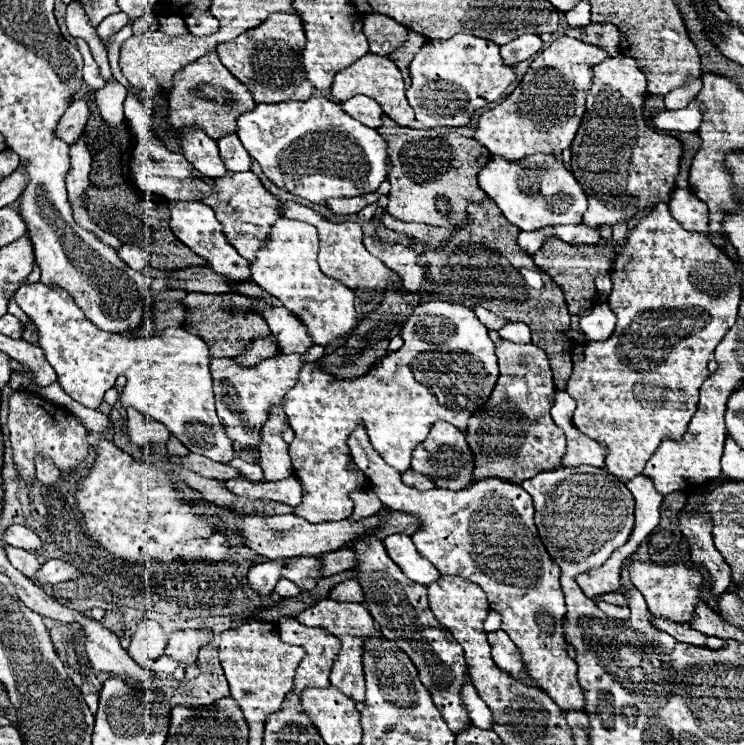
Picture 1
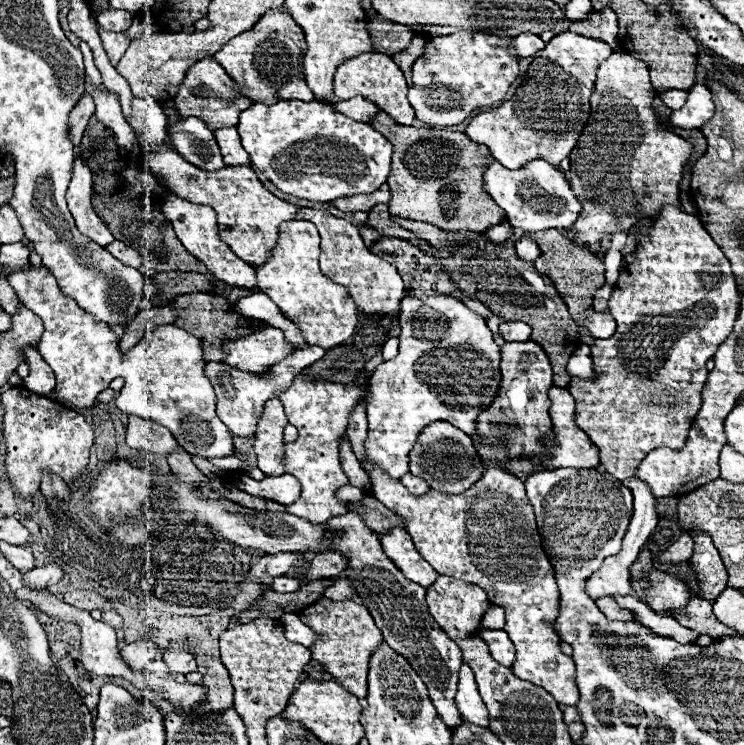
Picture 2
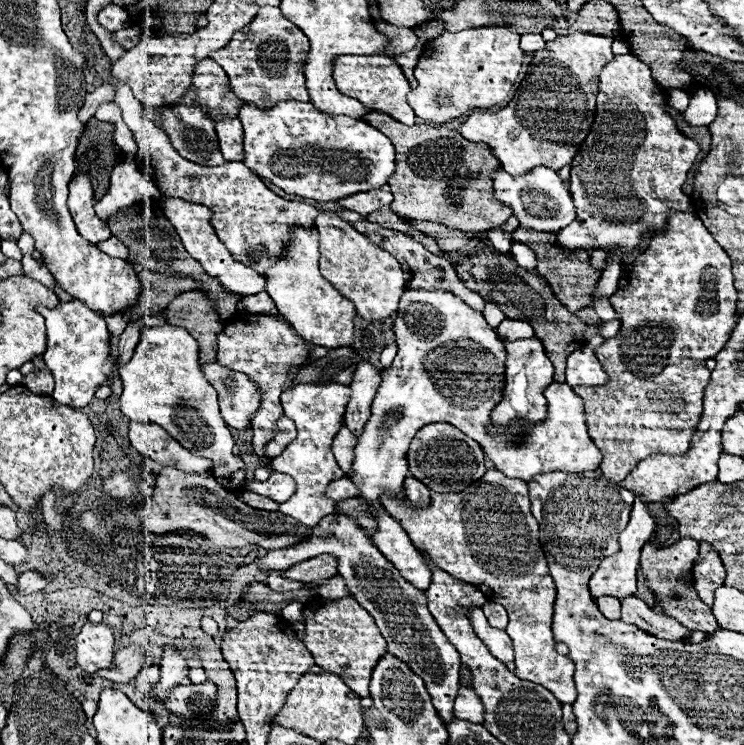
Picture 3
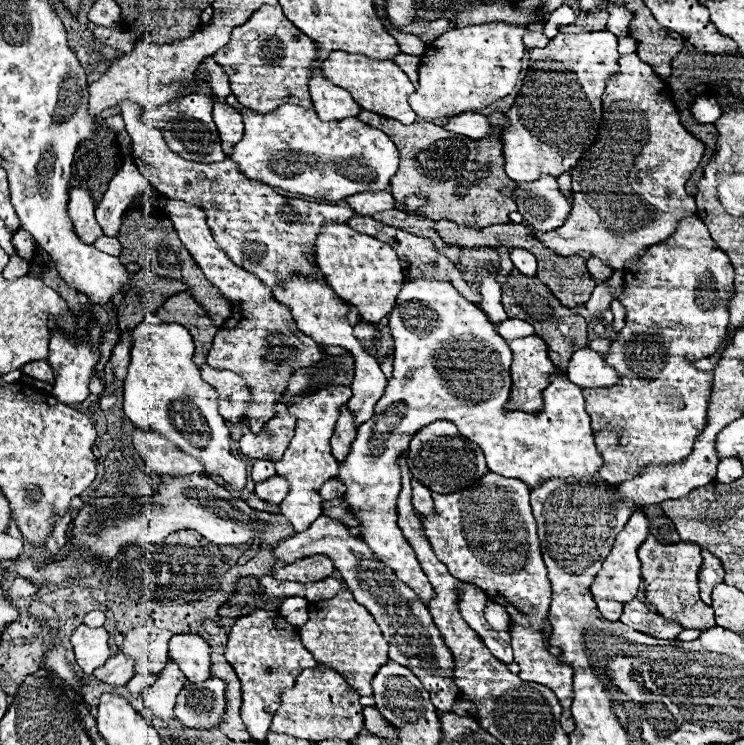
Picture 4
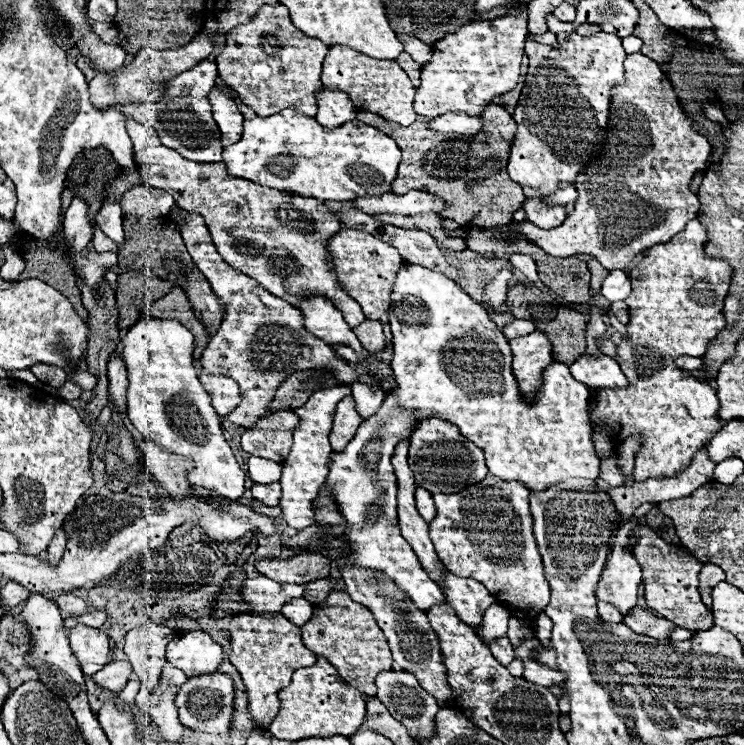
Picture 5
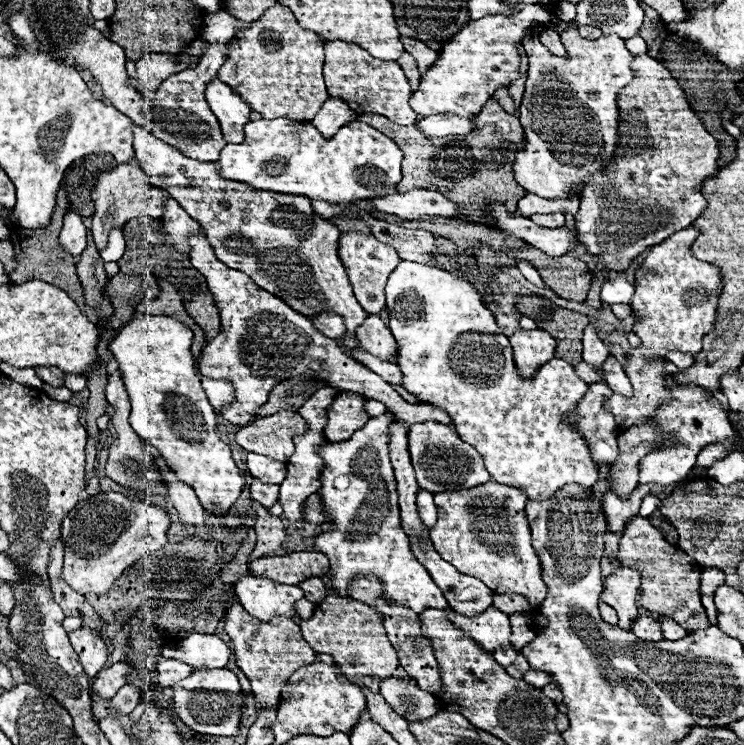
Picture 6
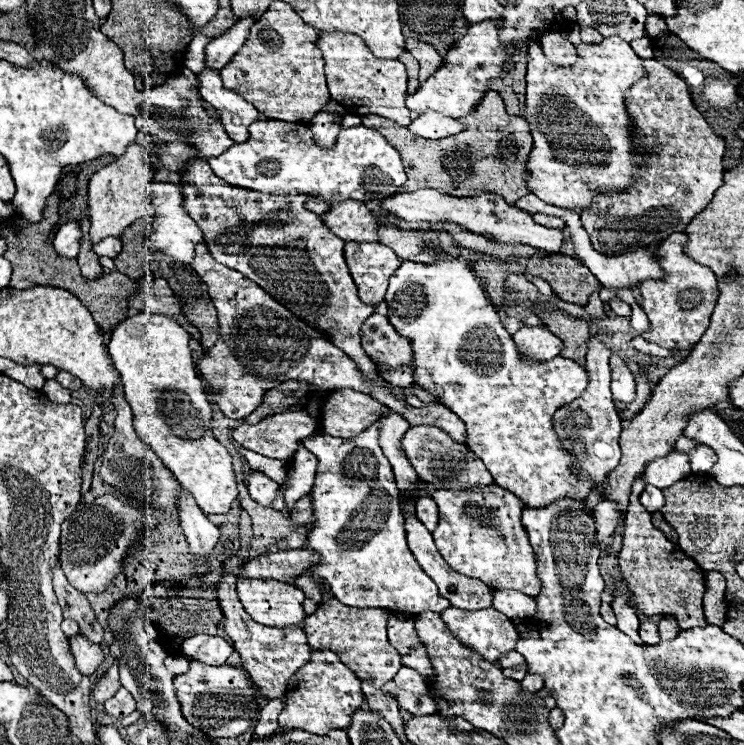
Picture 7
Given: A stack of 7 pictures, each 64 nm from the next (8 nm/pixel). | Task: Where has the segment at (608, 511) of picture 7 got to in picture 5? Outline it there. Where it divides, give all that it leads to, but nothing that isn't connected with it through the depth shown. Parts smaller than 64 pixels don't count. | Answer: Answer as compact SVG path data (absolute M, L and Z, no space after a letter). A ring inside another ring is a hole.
M704 444L704 446L694 454L694 458L692 458L692 462L688 464L688 468L682 468L682 470L680 470L678 474L674 474L674 476L668 476L668 478L648 478L648 480L644 480L644 482L634 482L632 486L612 488L612 490L610 490L610 498L612 498L612 502L614 502L614 506L616 506L616 510L624 516L624 520L628 520L628 518L632 518L634 510L636 510L638 506L646 504L646 502L658 504L658 502L662 502L662 500L684 498L684 496L692 494L696 488L700 488L702 484L710 482L712 476L714 476L714 466L716 466L716 462L712 462L712 460L708 458L706 448L708 448L708 444Z

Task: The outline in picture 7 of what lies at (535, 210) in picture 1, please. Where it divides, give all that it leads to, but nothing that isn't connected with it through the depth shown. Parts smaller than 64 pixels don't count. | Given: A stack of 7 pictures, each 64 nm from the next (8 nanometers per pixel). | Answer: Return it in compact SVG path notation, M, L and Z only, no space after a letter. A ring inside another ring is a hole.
M536 213L532 215L534 221L546 228L564 228L564 220L556 216L546 216L546 214Z

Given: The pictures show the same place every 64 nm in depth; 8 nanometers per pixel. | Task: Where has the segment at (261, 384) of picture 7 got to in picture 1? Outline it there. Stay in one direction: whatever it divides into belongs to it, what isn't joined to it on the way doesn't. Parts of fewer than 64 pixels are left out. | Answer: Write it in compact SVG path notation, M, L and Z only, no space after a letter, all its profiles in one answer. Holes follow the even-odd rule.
M200 200L194 202L170 202L170 228L174 232L174 236L186 244L188 248L192 248L192 252L200 254L202 258L206 258L206 264L214 270L220 272L222 276L228 276L232 282L246 282L250 280L250 266L248 260L240 258L236 254L236 248L232 248L232 244L226 240L222 224L216 220L214 212L210 206L202 204ZM268 336L264 340L254 340L252 346L246 350L246 354L236 356L234 360L238 360L244 366L252 366L252 364L260 364L260 360L266 360L276 354L278 354L278 344L276 344L274 336ZM272 406L266 428L262 430L262 442L258 446L260 466L264 468L266 480L284 480L284 478L292 476L288 444L280 436L280 432L284 428L288 428L286 414L280 408Z

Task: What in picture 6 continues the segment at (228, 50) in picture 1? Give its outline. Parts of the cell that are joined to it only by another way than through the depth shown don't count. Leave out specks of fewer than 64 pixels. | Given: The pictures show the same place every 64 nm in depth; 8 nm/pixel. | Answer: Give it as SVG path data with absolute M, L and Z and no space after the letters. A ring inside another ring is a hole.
M276 2L256 22L234 34L234 42L220 68L220 80L236 90L262 118L292 116L294 120L312 120L328 98L322 64L324 40L300 28L290 8Z

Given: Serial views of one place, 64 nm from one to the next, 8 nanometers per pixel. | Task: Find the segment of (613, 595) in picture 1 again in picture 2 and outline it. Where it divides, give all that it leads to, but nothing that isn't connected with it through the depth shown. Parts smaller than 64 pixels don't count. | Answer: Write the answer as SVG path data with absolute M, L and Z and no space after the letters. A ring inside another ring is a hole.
M614 596L614 600L618 602L620 608L626 608L634 614L636 620L640 620L644 626L652 628L656 634L662 636L670 636L674 640L678 640L680 644L694 644L700 634L692 632L690 628L684 628L682 624L678 624L678 620L674 620L672 616L660 616L656 612L652 612L644 602L640 602L636 596Z

